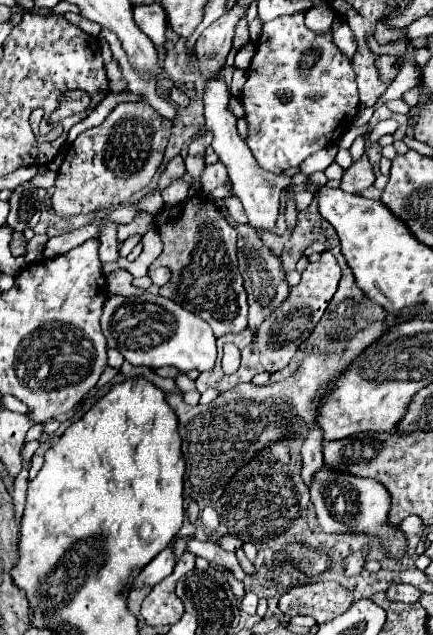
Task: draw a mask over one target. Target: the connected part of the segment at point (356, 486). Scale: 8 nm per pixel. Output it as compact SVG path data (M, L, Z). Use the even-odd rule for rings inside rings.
M320 469L316 473L318 477L314 479L314 483L310 485L310 497L314 501L314 509L316 509L316 519L320 523L320 527L326 531L326 533L346 533L346 531L374 531L376 535L380 535L386 543L386 551L388 551L388 557L392 559L400 559L406 551L406 539L404 535L396 533L396 527L394 525L388 525L386 523L386 517L388 517L388 511L390 511L390 495L386 491L384 485L380 485L378 481L374 479L362 479L362 477L354 477L354 475L342 475L342 477L336 477L336 471L334 473L328 473L328 469ZM330 485L342 485L346 489L352 489L356 491L352 503L348 503L348 509L342 517L334 517L328 509L328 497L326 497L326 491Z

